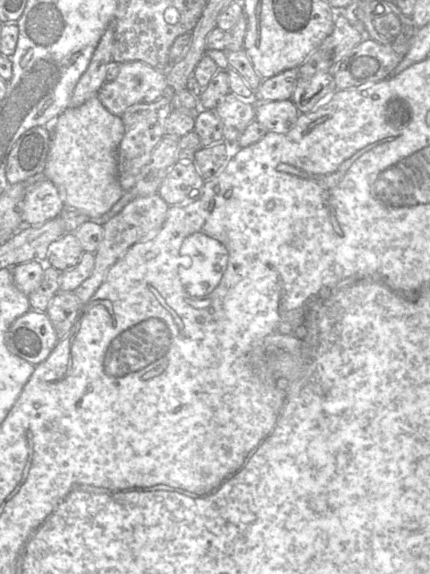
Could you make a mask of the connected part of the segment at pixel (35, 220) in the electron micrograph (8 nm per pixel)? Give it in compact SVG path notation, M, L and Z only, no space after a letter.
M42 179L26 189L21 201L21 218L27 227L40 226L59 216L64 207L56 186Z

